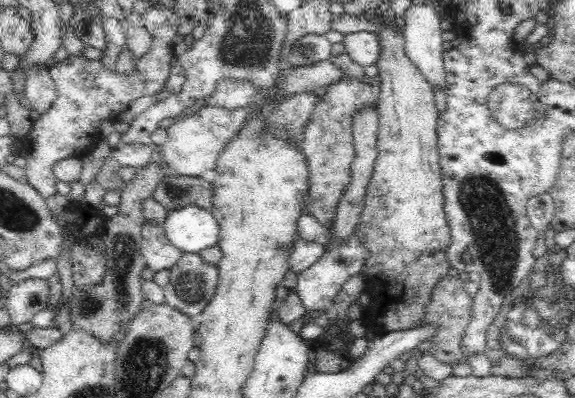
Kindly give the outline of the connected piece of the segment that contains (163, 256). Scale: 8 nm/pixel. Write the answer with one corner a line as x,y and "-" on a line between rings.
145,220
142,224
142,238
141,251
146,266
152,272
171,269
184,253
166,238
166,233
159,224

